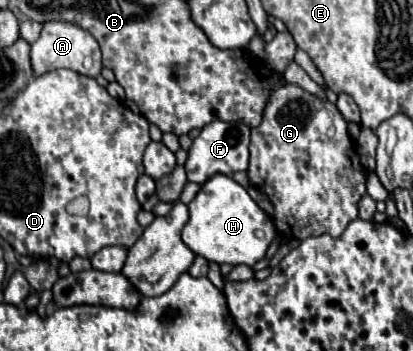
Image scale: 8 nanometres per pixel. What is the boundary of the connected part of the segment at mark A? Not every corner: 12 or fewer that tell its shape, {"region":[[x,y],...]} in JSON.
{"region":[[49,21],[31,45],[35,75],[67,67],[97,77],[95,37]]}

